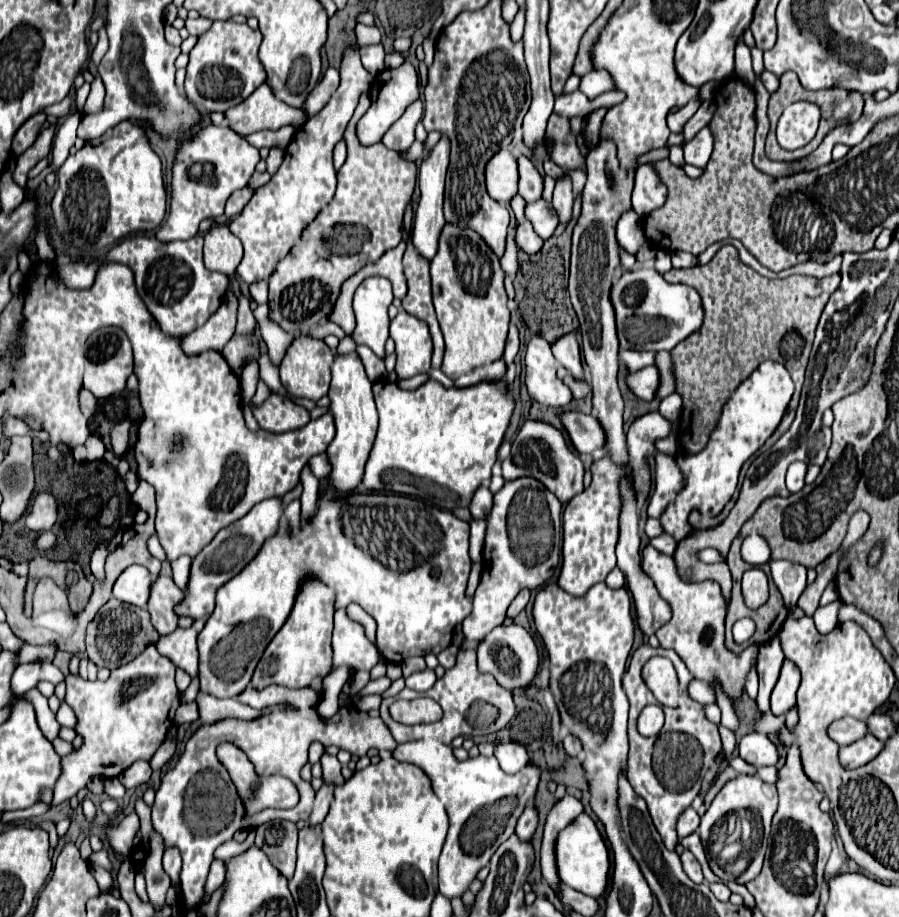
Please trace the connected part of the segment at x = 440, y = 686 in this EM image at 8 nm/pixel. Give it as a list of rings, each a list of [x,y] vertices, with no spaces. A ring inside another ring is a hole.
[[[460,650],[454,668],[446,670],[446,674],[444,674],[442,678],[438,678],[436,684],[434,684],[430,690],[426,690],[426,692],[414,692],[414,690],[410,690],[410,688],[404,688],[398,696],[382,700],[380,716],[382,716],[382,720],[388,724],[392,736],[394,736],[398,742],[412,742],[412,740],[418,740],[418,738],[436,738],[436,740],[440,740],[440,742],[444,742],[444,744],[450,744],[456,736],[474,736],[474,728],[470,728],[468,722],[466,722],[466,710],[470,708],[470,704],[472,704],[474,700],[490,702],[490,704],[494,704],[494,706],[500,710],[498,720],[496,720],[492,726],[488,726],[488,730],[486,730],[488,734],[500,732],[500,730],[506,728],[506,726],[510,724],[510,720],[516,716],[516,706],[514,706],[514,700],[512,700],[512,692],[508,692],[508,690],[504,690],[502,686],[498,686],[496,680],[494,680],[494,676],[488,676],[488,674],[476,670],[476,650]],[[420,696],[430,696],[430,698],[434,698],[434,700],[442,706],[442,710],[444,710],[442,720],[438,720],[438,722],[434,722],[434,724],[414,724],[414,726],[404,726],[404,724],[392,720],[392,716],[390,716],[390,712],[388,712],[388,706],[390,706],[392,702],[396,702],[396,700],[414,700],[414,698],[420,698]]]

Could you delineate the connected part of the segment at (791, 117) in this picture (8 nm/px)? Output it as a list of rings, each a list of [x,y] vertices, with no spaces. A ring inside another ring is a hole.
[[[794,102],[790,104],[778,122],[778,144],[784,150],[796,150],[806,146],[818,130],[820,124],[820,106],[812,102]]]

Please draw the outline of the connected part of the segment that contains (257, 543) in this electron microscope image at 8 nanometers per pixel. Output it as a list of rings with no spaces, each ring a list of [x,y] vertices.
[[[272,496],[256,504],[244,518],[222,528],[214,536],[214,540],[192,560],[188,592],[186,592],[186,598],[176,606],[176,612],[180,616],[192,616],[196,620],[202,616],[210,616],[210,612],[214,610],[218,588],[224,586],[228,580],[232,580],[236,574],[240,574],[252,562],[252,558],[256,558],[264,542],[278,532],[282,512],[284,512],[282,500],[278,496]]]

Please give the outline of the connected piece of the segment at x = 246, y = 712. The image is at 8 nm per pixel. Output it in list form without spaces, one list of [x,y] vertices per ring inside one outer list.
[[[200,692],[196,696],[196,704],[198,704],[198,712],[200,712],[200,720],[204,724],[212,724],[218,722],[226,716],[236,716],[236,718],[244,718],[244,720],[254,720],[254,716],[258,718],[262,710],[254,710],[238,700],[220,700],[216,696],[208,696],[208,692]]]

